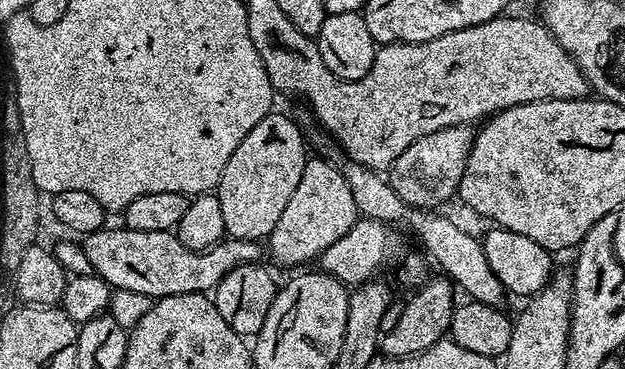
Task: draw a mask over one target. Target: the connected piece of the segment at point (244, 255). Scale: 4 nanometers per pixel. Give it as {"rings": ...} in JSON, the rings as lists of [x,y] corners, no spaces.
{"rings":[[[104,226],[98,232],[91,232],[81,241],[84,254],[88,256],[88,262],[92,262],[92,270],[94,275],[99,276],[103,282],[110,285],[111,289],[119,288],[120,290],[136,290],[136,294],[144,294],[151,298],[157,298],[159,296],[171,296],[172,294],[192,294],[193,292],[204,292],[207,294],[213,293],[214,287],[220,282],[220,278],[224,278],[224,274],[228,270],[232,270],[236,266],[241,264],[252,264],[261,261],[264,256],[257,243],[252,240],[231,240],[229,238],[223,239],[222,243],[212,246],[206,252],[192,252],[188,250],[180,241],[178,241],[177,235],[174,232],[145,232],[144,230],[132,230],[125,226],[117,226],[118,228],[110,228],[111,226]]]}

